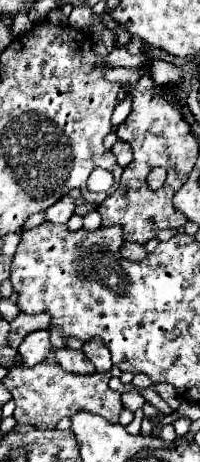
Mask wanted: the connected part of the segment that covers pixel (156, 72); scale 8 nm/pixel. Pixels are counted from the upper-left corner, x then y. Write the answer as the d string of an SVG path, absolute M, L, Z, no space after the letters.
M156 60L149 66L147 74L156 85L162 86L180 80L183 70L181 67L175 67L169 62Z

